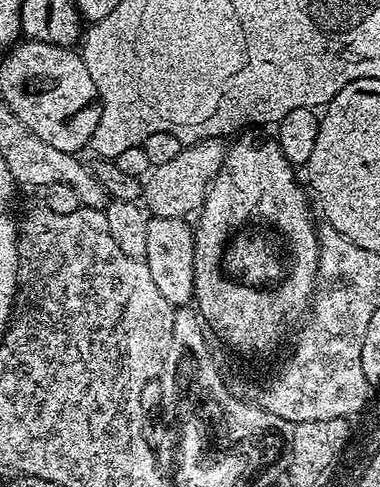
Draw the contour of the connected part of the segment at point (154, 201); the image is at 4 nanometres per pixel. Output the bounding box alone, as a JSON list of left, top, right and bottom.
[142,138,225,218]

